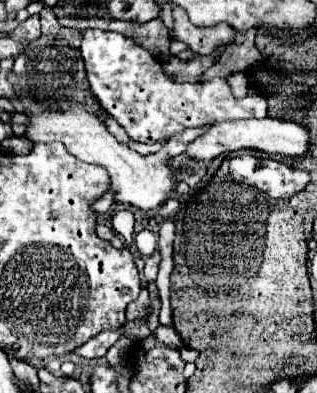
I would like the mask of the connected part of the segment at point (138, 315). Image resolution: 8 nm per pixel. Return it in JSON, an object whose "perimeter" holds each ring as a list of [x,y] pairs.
{"perimeter":[[[142,285],[141,292],[136,300],[129,303],[126,308],[126,319],[134,321],[136,319],[146,318],[153,310],[153,304],[149,298],[148,289]]]}

